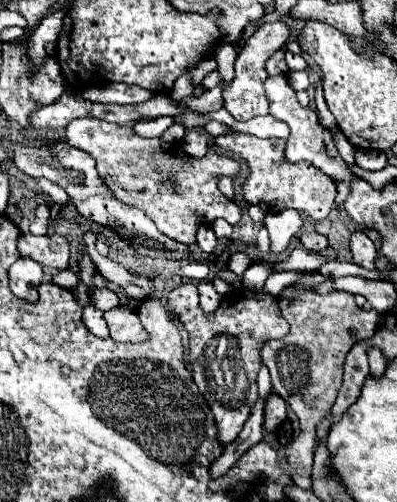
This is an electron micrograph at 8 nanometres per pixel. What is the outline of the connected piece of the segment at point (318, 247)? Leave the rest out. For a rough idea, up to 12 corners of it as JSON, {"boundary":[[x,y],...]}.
{"boundary":[[321,233],[299,235],[301,247],[313,253],[327,249],[327,237]]}

